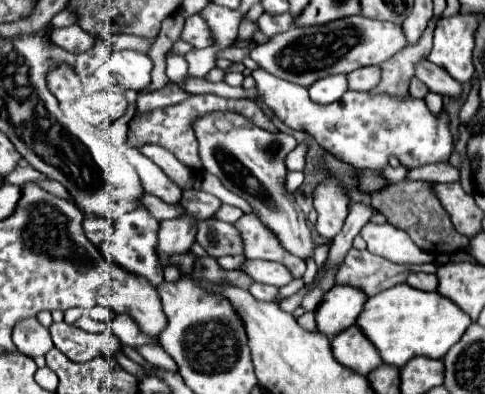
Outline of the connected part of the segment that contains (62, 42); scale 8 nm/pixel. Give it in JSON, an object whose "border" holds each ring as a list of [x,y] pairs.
{"border":[[[69,26],[69,28],[51,28],[49,30],[51,40],[59,44],[61,48],[67,48],[67,52],[85,52],[87,48],[93,48],[91,36],[83,32],[81,26]]]}

